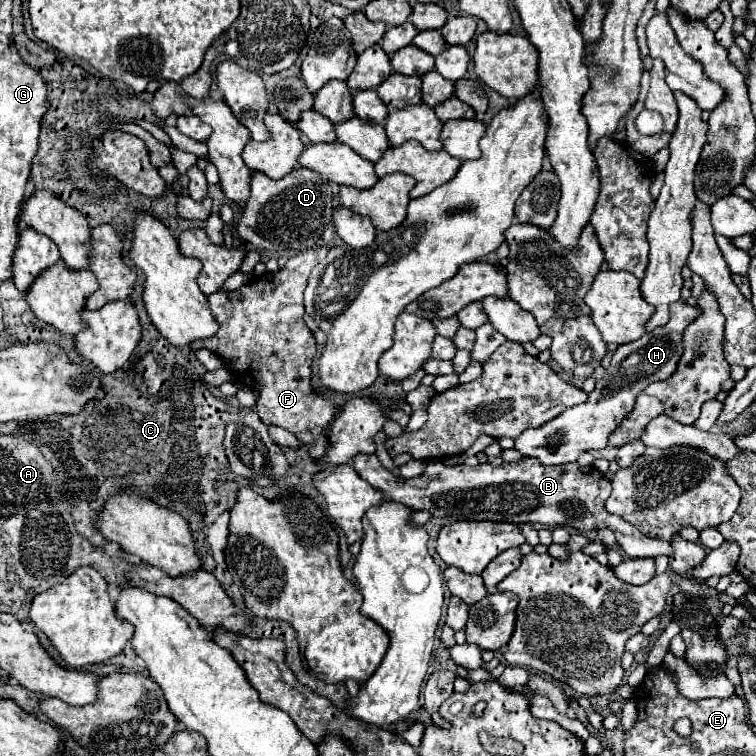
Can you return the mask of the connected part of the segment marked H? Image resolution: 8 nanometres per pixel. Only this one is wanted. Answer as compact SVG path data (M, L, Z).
M677 300L669 306L669 322L653 332L647 332L641 340L617 346L611 366L605 376L597 380L595 390L589 394L589 400L567 408L563 414L553 418L549 424L543 424L537 430L529 430L515 440L515 450L523 456L541 460L541 464L569 464L587 450L601 450L607 446L609 436L619 428L619 424L631 414L635 398L651 384L667 380L675 370L683 354L683 332L685 328L701 316L701 308L689 306L683 300Z

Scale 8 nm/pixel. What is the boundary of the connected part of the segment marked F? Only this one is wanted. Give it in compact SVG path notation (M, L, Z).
M321 246L289 258L279 272L263 274L261 292L251 290L245 296L241 292L219 292L209 296L209 308L221 328L217 336L193 344L193 350L205 346L221 356L235 382L259 392L257 414L261 422L293 432L315 460L321 458L329 446L325 430L333 422L337 406L325 396L315 394L311 386L311 362L317 352L317 342L303 320L303 290L309 272L327 252L329 248Z

